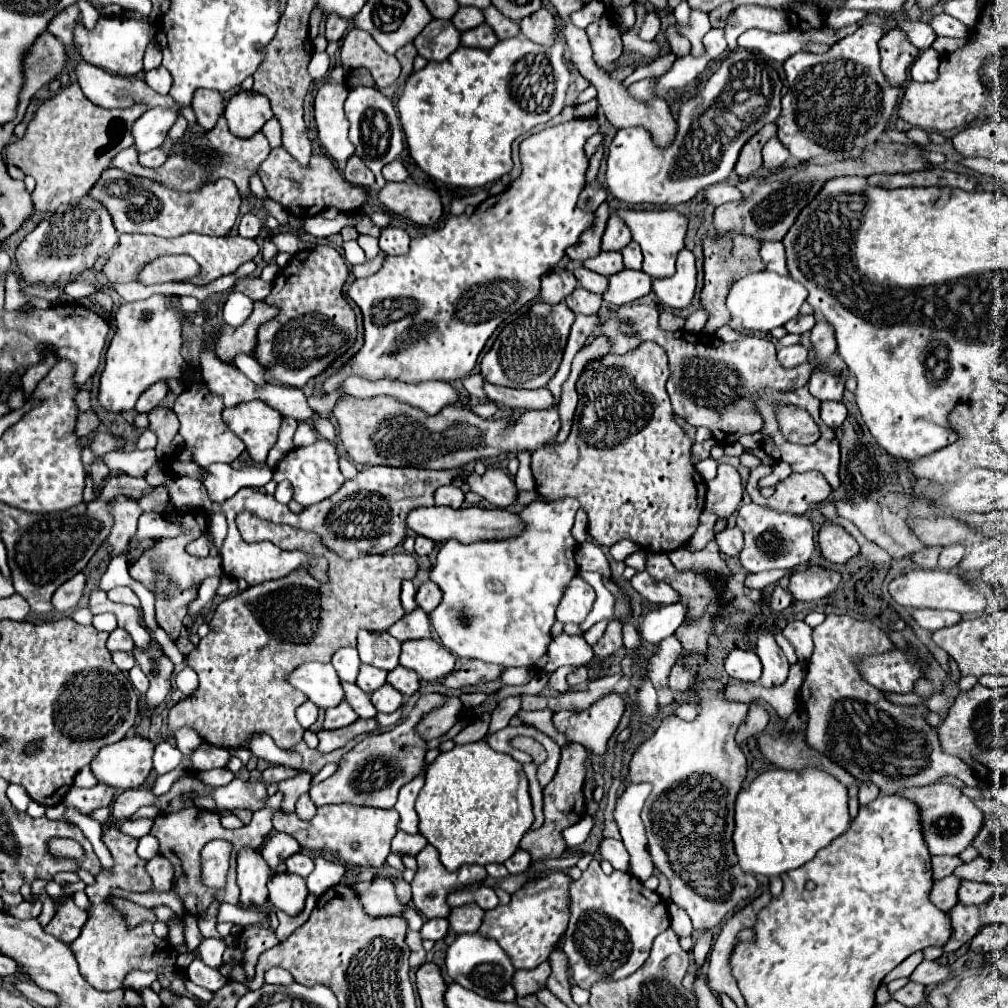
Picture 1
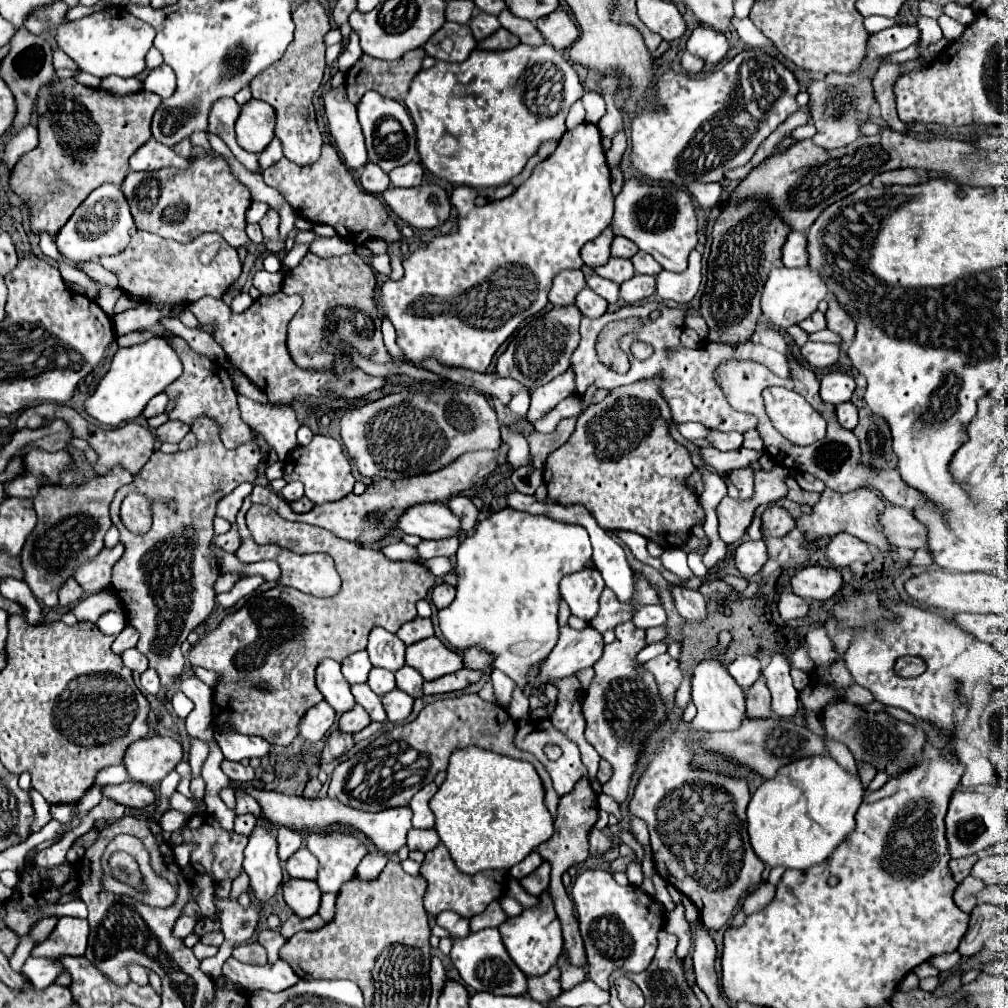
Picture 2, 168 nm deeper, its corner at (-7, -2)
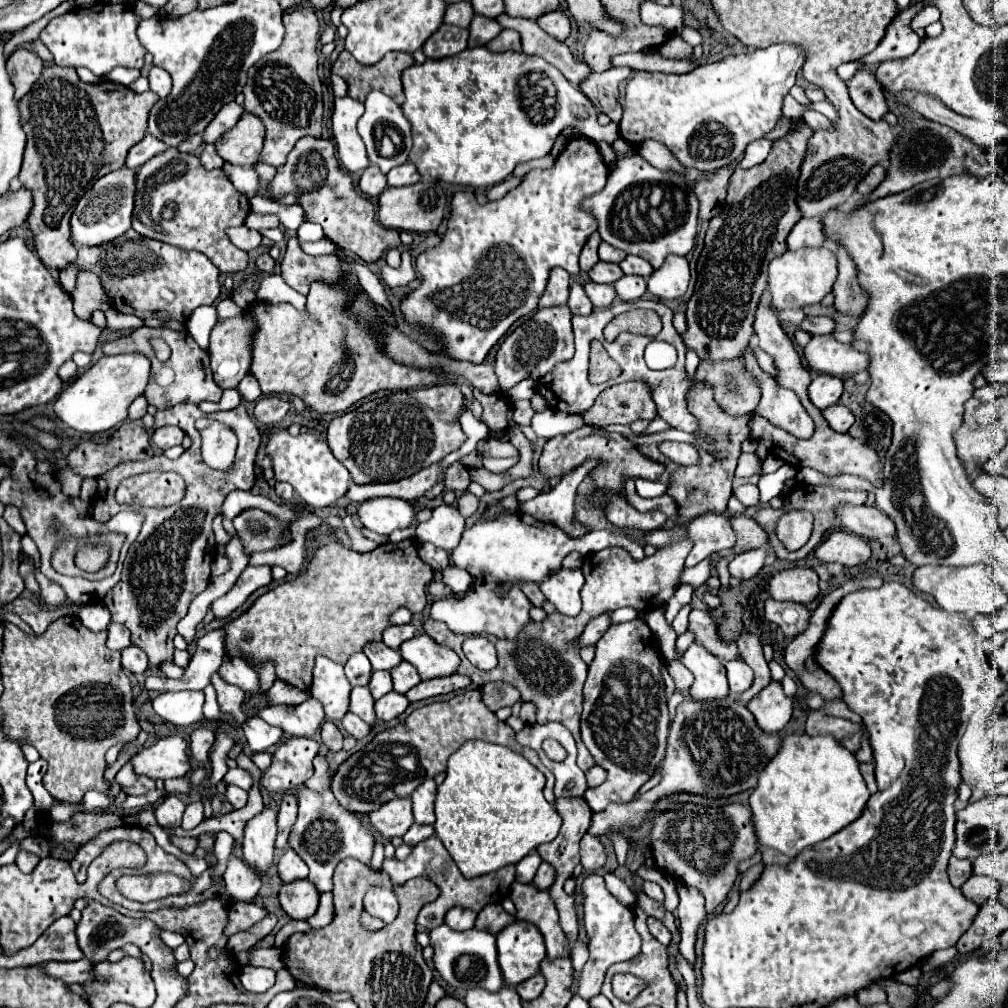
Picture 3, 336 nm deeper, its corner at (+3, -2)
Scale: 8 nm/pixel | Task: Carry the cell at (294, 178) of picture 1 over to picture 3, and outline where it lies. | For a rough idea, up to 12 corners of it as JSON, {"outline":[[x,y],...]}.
{"outline":[[304,136],[272,180],[338,250],[402,246],[376,222],[330,140]]}

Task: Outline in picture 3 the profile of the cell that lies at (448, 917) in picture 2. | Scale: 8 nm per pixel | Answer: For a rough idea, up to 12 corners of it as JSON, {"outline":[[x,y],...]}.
{"outline":[[452,908],[446,914],[446,924],[452,930],[470,930],[476,912]]}

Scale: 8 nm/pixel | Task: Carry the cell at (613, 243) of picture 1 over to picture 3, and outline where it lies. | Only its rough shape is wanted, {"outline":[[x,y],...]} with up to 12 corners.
{"outline":[[604,244],[598,248],[602,262],[616,262],[626,258],[618,248]]}

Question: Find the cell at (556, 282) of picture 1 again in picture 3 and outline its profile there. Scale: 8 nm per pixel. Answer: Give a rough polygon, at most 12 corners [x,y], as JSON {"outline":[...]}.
{"outline":[[562,268],[550,272],[538,308],[566,304],[570,274]]}

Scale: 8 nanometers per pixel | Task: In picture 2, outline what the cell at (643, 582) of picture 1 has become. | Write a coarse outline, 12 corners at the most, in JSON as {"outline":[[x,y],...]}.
{"outline":[[670,586],[684,620],[706,618],[706,598],[700,592]]}

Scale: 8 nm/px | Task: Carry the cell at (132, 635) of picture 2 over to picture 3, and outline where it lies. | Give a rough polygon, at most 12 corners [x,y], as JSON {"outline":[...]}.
{"outline":[[124,624],[108,626],[108,648],[124,650],[130,642],[130,632]]}

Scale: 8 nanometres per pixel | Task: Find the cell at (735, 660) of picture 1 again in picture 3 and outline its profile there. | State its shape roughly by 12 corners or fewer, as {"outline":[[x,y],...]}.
{"outline":[[742,660],[726,662],[730,696],[752,686],[752,668]]}

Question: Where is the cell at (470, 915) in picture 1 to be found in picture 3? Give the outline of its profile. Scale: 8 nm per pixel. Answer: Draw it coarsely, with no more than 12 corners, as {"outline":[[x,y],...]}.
{"outline":[[500,904],[478,912],[476,928],[498,934],[516,918]]}

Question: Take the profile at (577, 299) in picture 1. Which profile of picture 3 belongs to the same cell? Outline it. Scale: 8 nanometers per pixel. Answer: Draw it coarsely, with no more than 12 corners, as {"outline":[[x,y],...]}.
{"outline":[[570,286],[568,306],[572,314],[588,316],[594,310],[584,288]]}

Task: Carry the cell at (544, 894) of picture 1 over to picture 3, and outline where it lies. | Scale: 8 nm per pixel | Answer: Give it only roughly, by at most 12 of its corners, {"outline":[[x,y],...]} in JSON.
{"outline":[[534,924],[496,934],[504,984],[540,972],[546,944]]}

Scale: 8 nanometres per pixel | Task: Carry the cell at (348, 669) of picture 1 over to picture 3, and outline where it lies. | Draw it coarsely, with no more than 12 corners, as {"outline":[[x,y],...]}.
{"outline":[[362,652],[346,662],[346,678],[352,686],[368,686],[370,660]]}

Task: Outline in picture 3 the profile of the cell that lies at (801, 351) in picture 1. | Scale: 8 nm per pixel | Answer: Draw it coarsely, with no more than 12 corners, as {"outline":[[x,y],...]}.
{"outline":[[812,336],[804,356],[812,370],[850,376],[870,364],[866,352],[834,336]]}

